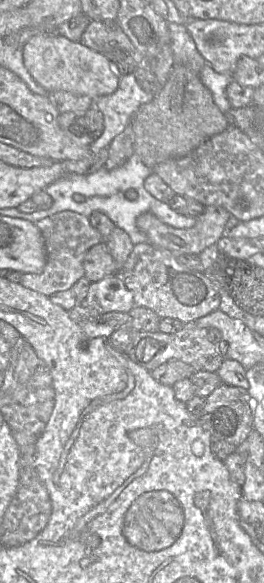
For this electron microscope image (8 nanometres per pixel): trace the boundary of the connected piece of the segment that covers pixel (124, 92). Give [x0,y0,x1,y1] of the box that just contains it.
[89,73,155,154]

